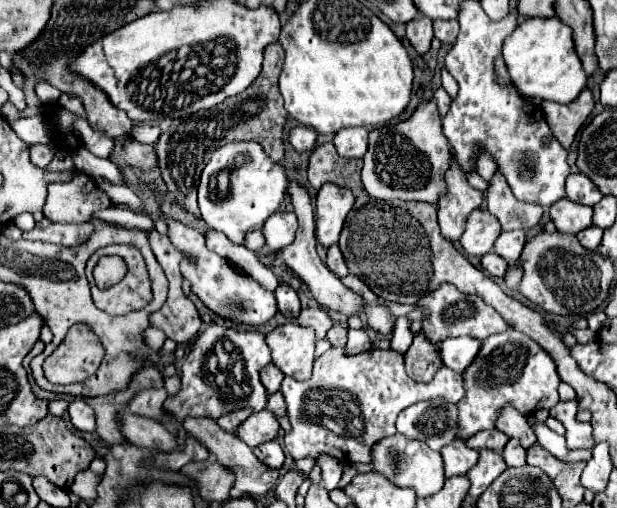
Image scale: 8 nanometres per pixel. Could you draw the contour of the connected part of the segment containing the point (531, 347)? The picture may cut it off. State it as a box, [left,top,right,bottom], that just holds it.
[457,328,559,440]

